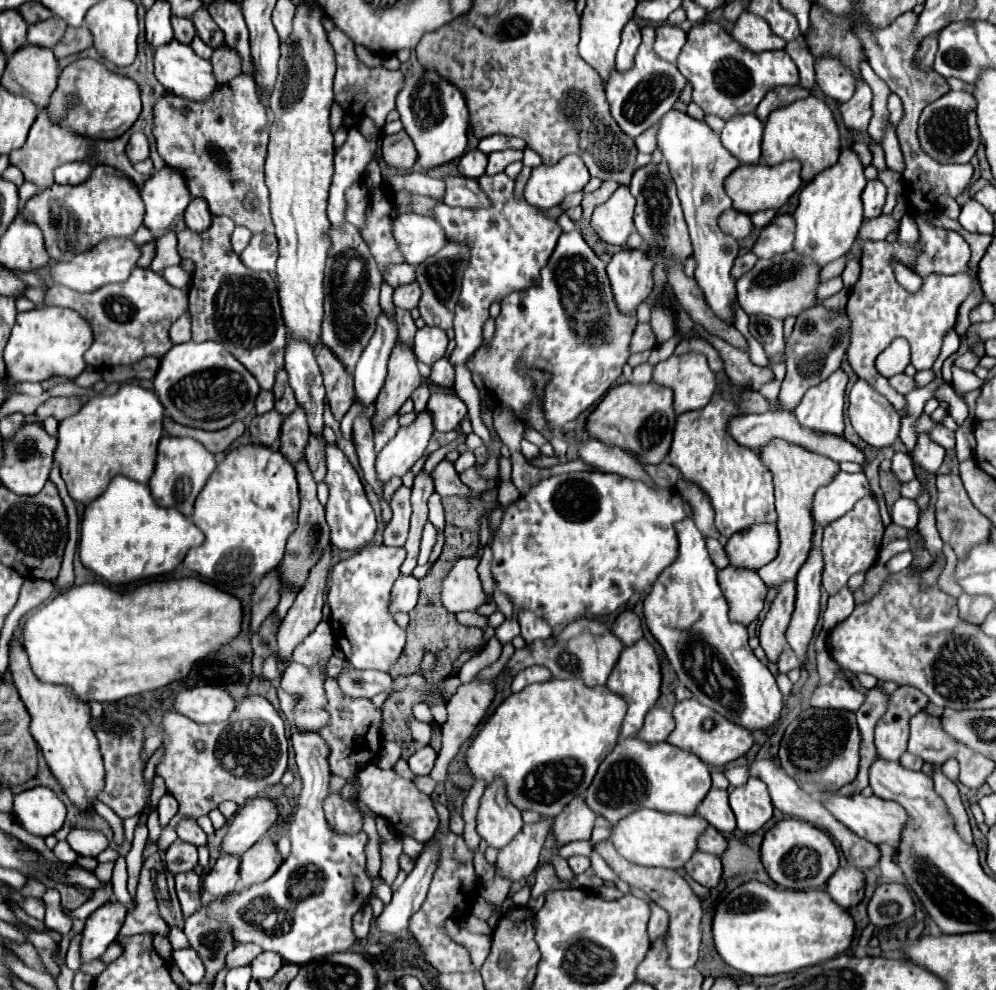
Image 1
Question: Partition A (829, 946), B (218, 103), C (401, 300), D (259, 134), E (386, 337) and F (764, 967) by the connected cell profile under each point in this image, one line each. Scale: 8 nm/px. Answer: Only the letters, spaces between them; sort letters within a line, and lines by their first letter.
A F
B D
C
E

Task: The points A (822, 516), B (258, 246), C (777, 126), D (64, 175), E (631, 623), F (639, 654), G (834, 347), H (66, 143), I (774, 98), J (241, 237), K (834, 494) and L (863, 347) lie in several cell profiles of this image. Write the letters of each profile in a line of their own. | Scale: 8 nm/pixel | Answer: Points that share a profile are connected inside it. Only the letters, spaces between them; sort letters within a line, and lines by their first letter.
A K
B
C
D
E
F
G
H
I
J
L

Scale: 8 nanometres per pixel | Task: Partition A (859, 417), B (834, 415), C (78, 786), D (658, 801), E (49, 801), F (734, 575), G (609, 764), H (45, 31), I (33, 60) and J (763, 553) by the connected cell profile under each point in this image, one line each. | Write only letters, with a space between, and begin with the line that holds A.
A
B
C
D G
E
F
H
I
J

